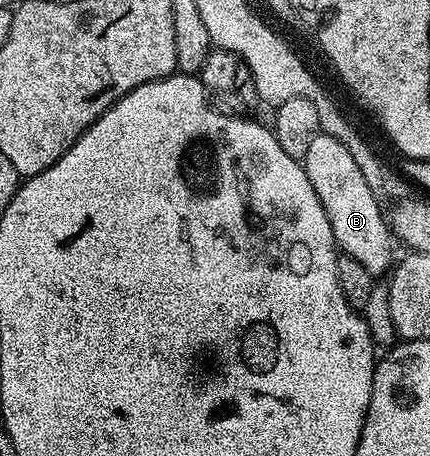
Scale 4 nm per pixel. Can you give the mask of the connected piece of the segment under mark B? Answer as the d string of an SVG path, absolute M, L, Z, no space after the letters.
M320 134L308 146L302 162L306 177L310 177L310 185L314 185L314 193L318 193L318 201L322 201L322 209L326 209L337 248L359 261L373 277L380 277L384 270L385 274L394 263L394 236L386 211L380 208L383 207L381 200L370 193L357 162L350 157L350 149L337 138Z

